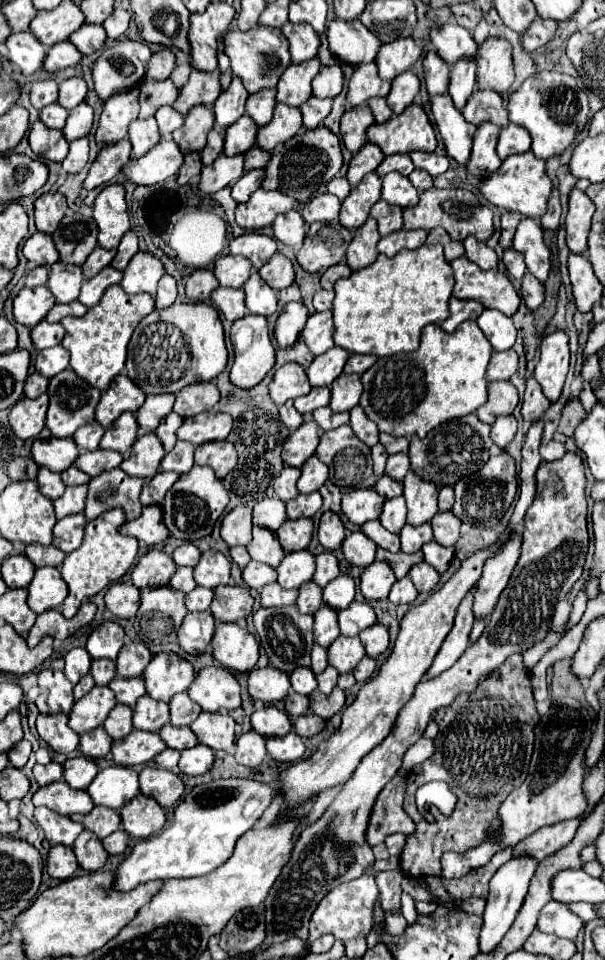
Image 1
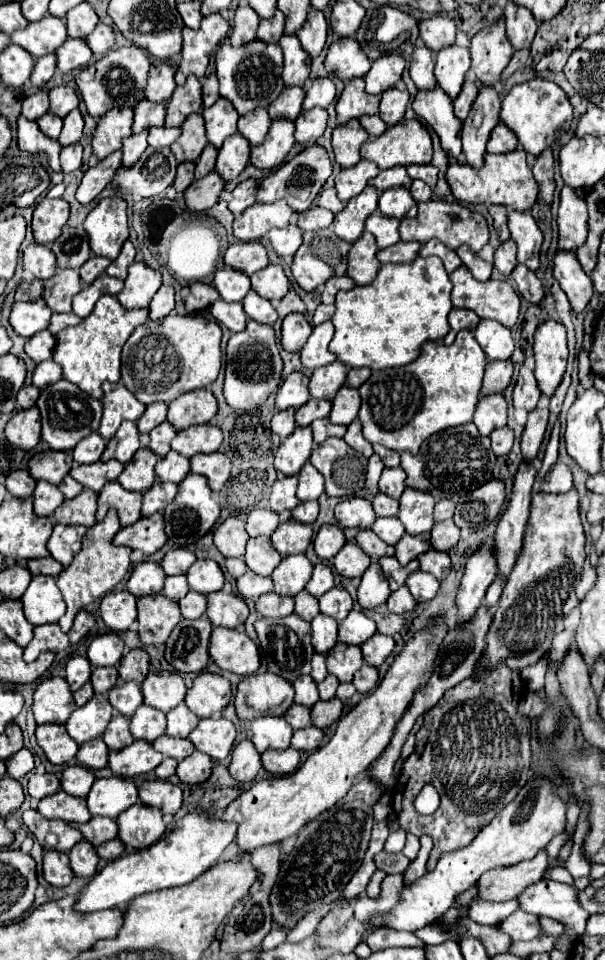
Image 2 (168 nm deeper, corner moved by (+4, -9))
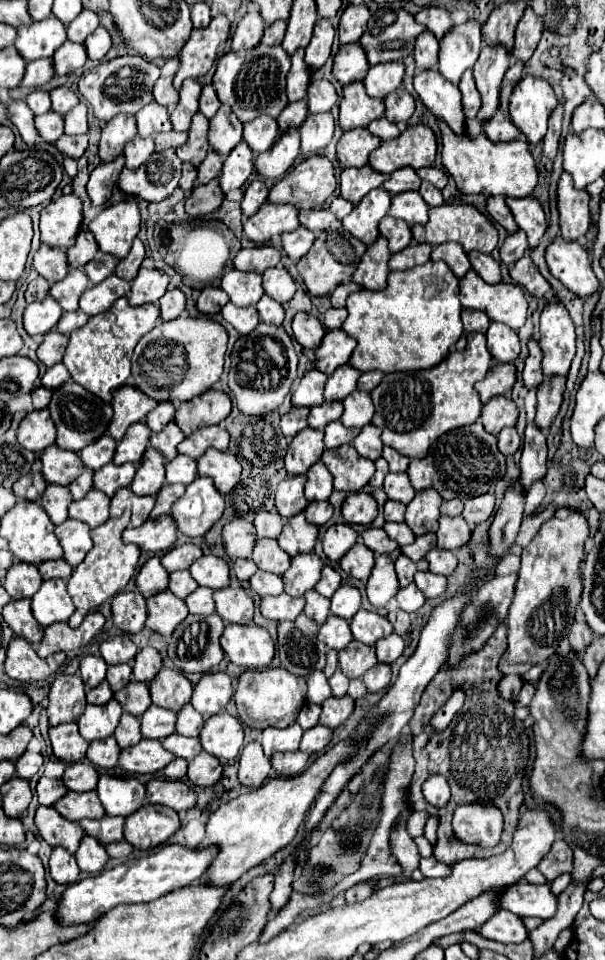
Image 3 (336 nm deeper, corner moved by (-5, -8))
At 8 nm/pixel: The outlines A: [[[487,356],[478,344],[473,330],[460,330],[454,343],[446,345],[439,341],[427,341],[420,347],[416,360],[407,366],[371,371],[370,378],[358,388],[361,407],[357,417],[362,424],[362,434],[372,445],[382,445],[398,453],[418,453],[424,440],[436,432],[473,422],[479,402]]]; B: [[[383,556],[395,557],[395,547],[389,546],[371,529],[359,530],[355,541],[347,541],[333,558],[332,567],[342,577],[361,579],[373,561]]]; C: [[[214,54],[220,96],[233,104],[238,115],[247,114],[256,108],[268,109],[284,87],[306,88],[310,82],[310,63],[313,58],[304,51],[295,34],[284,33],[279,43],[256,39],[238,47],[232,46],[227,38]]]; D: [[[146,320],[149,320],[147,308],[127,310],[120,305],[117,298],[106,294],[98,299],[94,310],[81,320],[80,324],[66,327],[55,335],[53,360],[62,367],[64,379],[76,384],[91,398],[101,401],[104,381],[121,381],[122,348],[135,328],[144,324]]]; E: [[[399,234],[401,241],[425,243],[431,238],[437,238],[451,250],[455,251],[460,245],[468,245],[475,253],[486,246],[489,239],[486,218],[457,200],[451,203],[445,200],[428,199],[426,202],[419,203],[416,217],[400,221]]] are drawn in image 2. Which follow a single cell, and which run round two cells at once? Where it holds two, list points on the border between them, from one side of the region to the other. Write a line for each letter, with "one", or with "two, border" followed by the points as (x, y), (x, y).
A: one
B: two, border (355, 540), (363, 550), (373, 560)
C: two, border (279, 42), (282, 50), (281, 78), (285, 86)
D: one
E: one

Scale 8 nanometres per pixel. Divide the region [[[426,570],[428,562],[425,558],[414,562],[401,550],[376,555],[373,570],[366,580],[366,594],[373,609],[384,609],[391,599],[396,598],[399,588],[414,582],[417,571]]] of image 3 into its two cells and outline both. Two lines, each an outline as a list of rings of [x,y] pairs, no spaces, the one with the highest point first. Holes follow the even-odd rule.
[[[401,550],[381,553],[374,558],[373,570],[366,580],[367,597],[373,609],[384,609],[391,599],[396,598],[400,584],[395,570],[395,562]]]
[[[402,554],[398,556],[395,562],[396,575],[400,584],[400,588],[408,587],[410,583],[414,582],[414,576],[417,571],[428,570],[428,562],[425,558],[420,561],[411,561],[407,555]]]

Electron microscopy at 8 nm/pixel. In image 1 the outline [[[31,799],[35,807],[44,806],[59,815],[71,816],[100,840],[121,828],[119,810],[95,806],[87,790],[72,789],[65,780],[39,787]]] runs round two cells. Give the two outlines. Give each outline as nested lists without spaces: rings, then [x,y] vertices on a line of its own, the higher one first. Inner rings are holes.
[[[65,780],[39,787],[31,799],[35,807],[44,806],[62,816],[90,813],[95,807],[87,790],[72,789]]]
[[[95,806],[90,813],[71,815],[71,819],[84,825],[86,830],[93,831],[100,840],[121,828],[119,810],[111,807]]]

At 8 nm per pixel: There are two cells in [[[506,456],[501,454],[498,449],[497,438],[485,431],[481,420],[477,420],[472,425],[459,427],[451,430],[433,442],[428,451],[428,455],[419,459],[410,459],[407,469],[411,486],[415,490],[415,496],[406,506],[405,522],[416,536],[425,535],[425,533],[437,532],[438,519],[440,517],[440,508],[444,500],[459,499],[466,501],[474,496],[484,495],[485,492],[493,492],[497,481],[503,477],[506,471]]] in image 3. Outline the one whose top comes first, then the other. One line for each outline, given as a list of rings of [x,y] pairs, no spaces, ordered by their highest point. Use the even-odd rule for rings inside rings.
[[[477,420],[472,425],[441,435],[433,442],[427,456],[410,459],[407,473],[415,492],[430,488],[444,500],[466,501],[485,492],[493,492],[495,484],[506,471],[505,458],[498,449],[496,436],[487,433],[482,421]]]
[[[434,489],[417,491],[406,506],[405,522],[416,536],[437,532],[440,508],[444,499]]]

